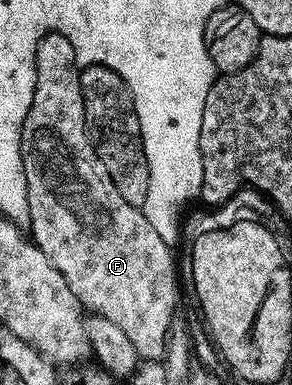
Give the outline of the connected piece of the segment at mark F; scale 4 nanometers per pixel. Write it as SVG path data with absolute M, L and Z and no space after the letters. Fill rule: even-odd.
M48 33L40 40L36 52L34 103L30 103L30 111L24 120L22 139L20 140L22 167L26 171L26 195L30 199L30 236L36 242L37 247L46 255L46 259L50 259L50 263L54 263L54 267L58 267L58 271L62 271L66 283L70 283L70 291L74 291L74 295L80 300L81 306L89 314L105 316L115 326L120 327L131 343L134 343L134 347L137 348L141 358L160 359L166 352L168 335L174 325L172 316L176 313L176 261L172 258L174 249L173 246L162 243L158 231L154 231L154 227L150 227L141 206L131 205L126 203L126 199L122 199L118 187L114 187L114 179L110 179L110 171L106 171L102 159L96 153L93 138L88 132L87 125L84 124L84 100L80 90L80 70L81 66L76 64L76 52L74 47L70 47L70 39L66 39L66 35Z

